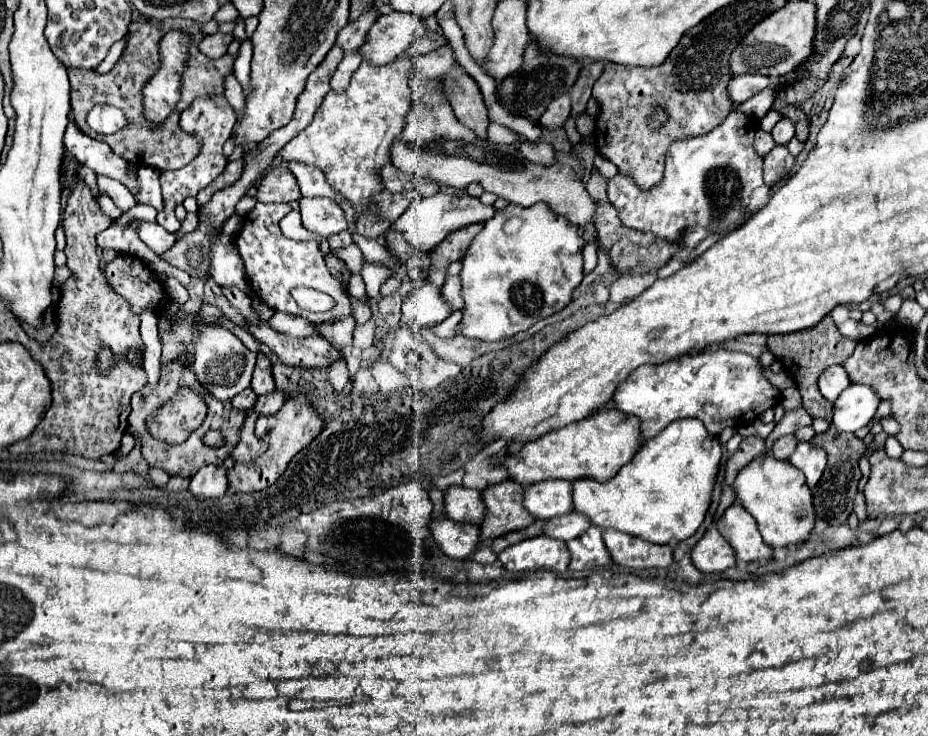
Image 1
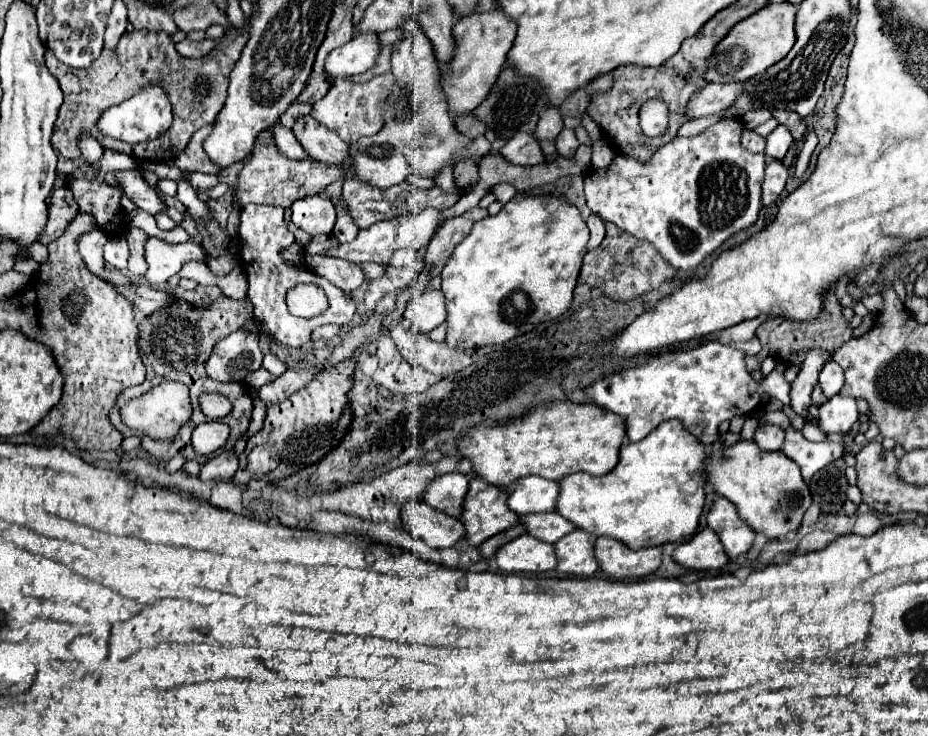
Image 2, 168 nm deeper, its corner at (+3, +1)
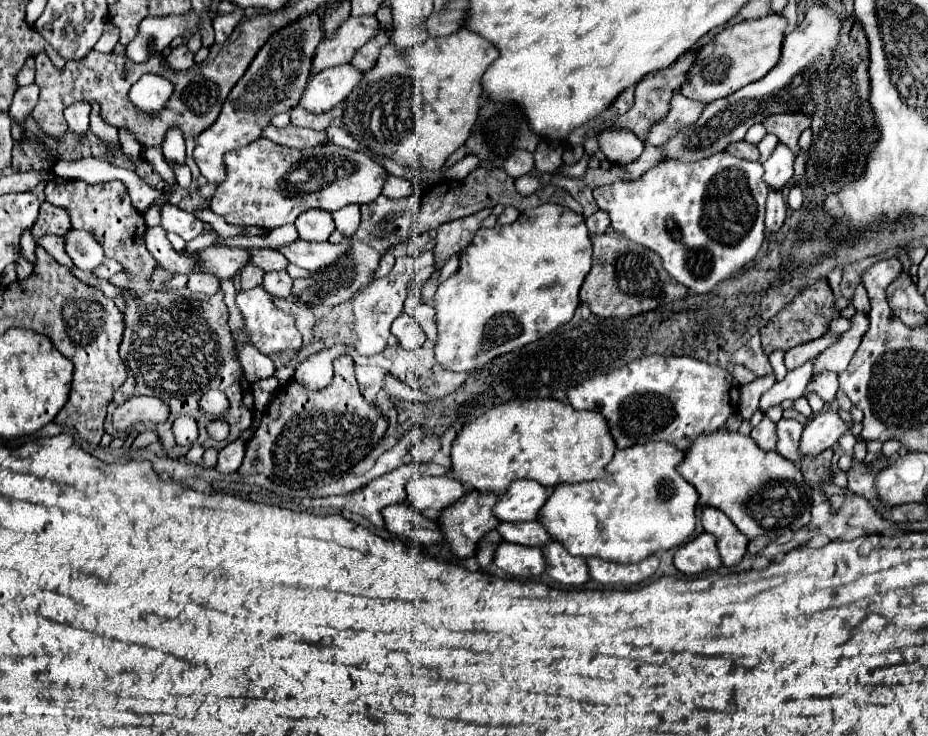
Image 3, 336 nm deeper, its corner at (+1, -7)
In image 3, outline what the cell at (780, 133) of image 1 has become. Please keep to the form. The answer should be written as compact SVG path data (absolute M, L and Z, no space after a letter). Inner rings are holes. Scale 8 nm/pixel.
M778 145L770 159L764 163L764 181L772 191L782 191L786 183L792 177L792 165L794 155L784 149L784 145Z

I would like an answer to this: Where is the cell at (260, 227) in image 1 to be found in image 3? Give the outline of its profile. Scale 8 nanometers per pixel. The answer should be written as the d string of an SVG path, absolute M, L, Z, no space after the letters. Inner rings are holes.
M262 287L250 289L250 291L242 291L236 297L236 305L240 309L240 315L244 319L244 345L254 345L260 353L270 355L270 353L280 353L286 349L300 349L302 345L302 337L300 331L294 325L294 317L280 311L274 303L272 303L272 295L268 295Z

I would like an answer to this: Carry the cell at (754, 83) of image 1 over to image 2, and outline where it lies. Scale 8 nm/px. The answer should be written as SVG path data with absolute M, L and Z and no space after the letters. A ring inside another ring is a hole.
M708 83L696 97L692 97L688 105L688 115L692 119L718 113L730 107L738 95L744 93L744 83Z

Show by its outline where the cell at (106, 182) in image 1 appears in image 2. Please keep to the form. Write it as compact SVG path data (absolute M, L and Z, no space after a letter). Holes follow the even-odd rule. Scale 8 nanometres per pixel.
M82 135L82 139L80 139L80 149L82 149L82 157L86 159L86 163L90 163L90 169L92 169L94 173L98 173L98 169L94 167L94 163L98 163L98 161L102 159L102 155L104 155L102 145L96 143L96 141L94 141L92 137L88 137L88 135Z

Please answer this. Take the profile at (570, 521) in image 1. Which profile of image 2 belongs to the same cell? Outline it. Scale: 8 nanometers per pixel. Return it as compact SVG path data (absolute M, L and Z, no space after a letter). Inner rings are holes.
M556 511L524 515L520 519L526 525L528 535L532 535L532 537L536 537L540 541L548 541L548 543L556 543L560 537L564 537L564 535L568 535L568 533L572 533L576 529L576 525L572 525L572 521L564 519Z

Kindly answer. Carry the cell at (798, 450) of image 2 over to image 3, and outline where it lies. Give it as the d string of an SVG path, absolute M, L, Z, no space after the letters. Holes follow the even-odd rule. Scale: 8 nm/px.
M780 419L776 425L776 435L778 435L778 443L776 443L776 451L780 455L784 455L786 459L798 463L798 437L802 433L802 425L796 419Z

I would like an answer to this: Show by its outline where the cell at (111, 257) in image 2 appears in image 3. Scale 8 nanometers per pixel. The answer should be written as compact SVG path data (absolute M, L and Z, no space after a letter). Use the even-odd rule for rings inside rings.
M70 229L64 233L66 239L66 253L70 255L72 263L82 271L94 271L102 259L102 247L94 241L94 237L84 237L84 231Z

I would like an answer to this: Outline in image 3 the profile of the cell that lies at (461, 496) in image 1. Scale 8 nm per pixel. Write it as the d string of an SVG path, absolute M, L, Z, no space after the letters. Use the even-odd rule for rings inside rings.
M414 475L406 483L408 503L426 519L436 521L440 511L464 495L462 483L450 477L426 477Z

